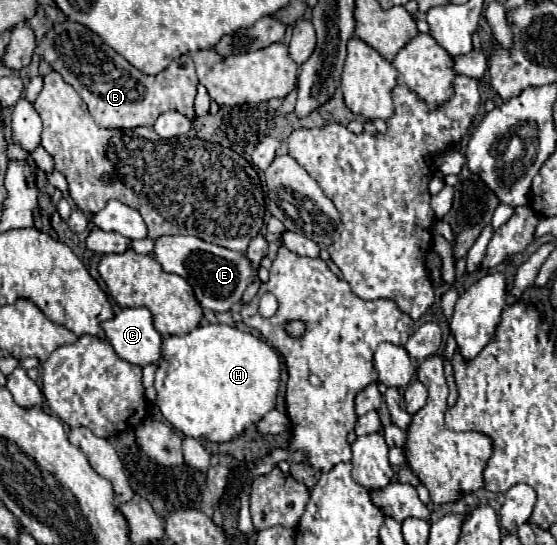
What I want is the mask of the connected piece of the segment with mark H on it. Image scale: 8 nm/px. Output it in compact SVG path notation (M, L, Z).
M201 324L195 330L191 330L185 336L167 336L163 342L163 360L157 368L155 374L155 390L157 390L157 406L161 410L161 414L165 416L165 420L169 424L173 424L177 430L181 430L185 436L191 438L205 438L209 442L229 442L237 436L241 436L249 426L255 426L269 410L275 408L275 400L277 400L277 390L279 390L279 380L281 380L281 364L277 362L277 354L273 352L273 348L263 342L261 338L255 338L249 332L241 332L235 326L225 326L225 324Z

